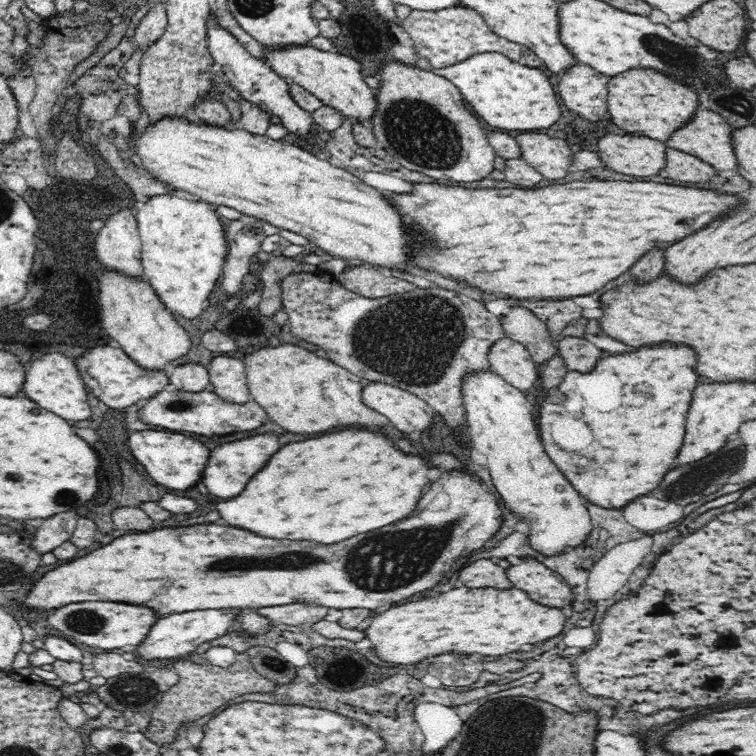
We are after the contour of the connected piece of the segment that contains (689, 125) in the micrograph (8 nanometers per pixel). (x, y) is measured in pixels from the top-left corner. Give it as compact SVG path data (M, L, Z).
M697 108L694 116L680 128L677 128L665 142L667 147L684 151L711 164L717 173L737 172L738 162L731 143L731 132L734 128L722 115L712 110Z

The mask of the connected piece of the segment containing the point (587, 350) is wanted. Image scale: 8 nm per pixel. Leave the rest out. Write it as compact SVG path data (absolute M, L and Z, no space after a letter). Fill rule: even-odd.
M565 336L559 341L557 350L564 359L567 370L580 373L590 372L596 361L605 355L603 351L584 337Z

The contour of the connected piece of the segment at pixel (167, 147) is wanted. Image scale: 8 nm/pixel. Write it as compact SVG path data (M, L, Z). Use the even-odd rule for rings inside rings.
M164 117L156 124L150 123L144 134L131 133L127 144L129 150L122 152L129 157L132 153L140 158L142 168L153 178L165 182L172 190L188 192L202 201L229 206L238 212L264 220L279 230L286 229L302 235L316 248L325 253L324 257L362 260L382 268L408 270L410 234L404 232L404 224L382 196L382 192L364 184L346 169L336 168L327 160L320 160L314 153L292 144L283 144L267 135L252 134L246 129L228 130L210 123L194 123L180 117Z

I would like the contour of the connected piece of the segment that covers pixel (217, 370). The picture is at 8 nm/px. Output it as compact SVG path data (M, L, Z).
M216 354L207 369L209 382L219 397L239 405L251 400L243 361L230 354Z

